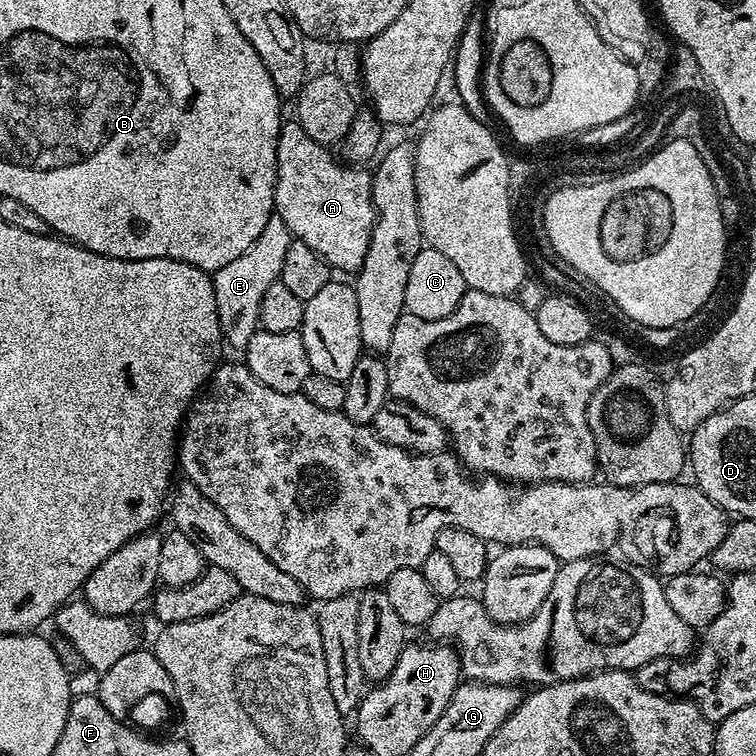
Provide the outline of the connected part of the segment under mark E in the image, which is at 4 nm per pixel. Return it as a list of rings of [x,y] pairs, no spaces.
[[[273,214],[269,216],[262,234],[258,234],[258,238],[250,242],[250,250],[246,250],[246,254],[238,254],[234,262],[211,273],[214,302],[218,306],[218,322],[224,335],[223,341],[229,349],[244,349],[252,335],[260,328],[262,298],[266,290],[270,290],[270,286],[278,283],[286,250],[290,250],[293,239],[286,222],[282,222],[280,216]]]

